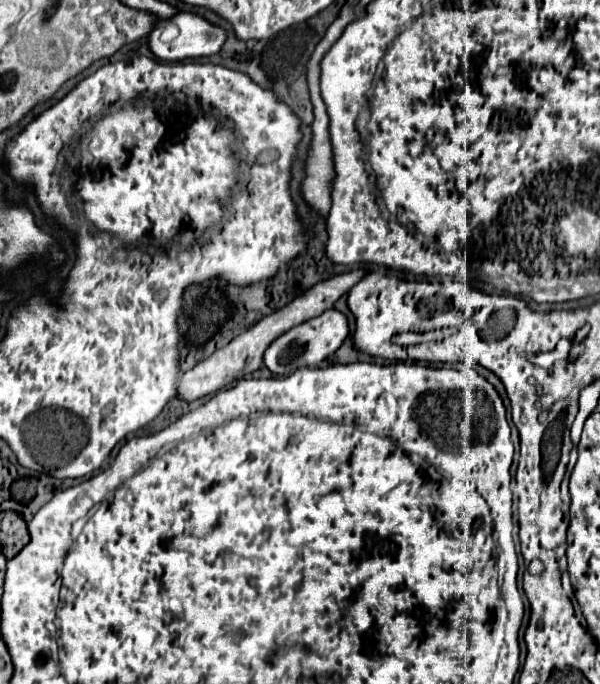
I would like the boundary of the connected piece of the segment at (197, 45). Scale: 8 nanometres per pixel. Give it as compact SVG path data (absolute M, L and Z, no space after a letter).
M178 13L172 19L162 19L150 33L150 49L162 61L182 61L216 55L226 43L226 29L212 25L198 13Z

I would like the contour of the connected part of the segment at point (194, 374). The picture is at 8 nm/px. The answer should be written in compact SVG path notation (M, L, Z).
M358 267L358 269L352 269L352 271L344 273L344 275L336 275L336 277L330 277L326 281L320 281L320 283L316 283L316 287L308 289L306 293L302 293L294 301L290 301L286 307L282 307L282 309L262 317L258 323L248 327L238 337L234 337L226 347L214 351L210 357L200 361L194 369L186 371L182 375L182 379L180 379L180 385L178 385L178 397L184 399L184 401L194 401L194 399L198 399L202 395L214 393L220 387L230 385L230 383L242 379L248 373L254 373L256 369L260 369L264 365L264 351L272 345L272 341L276 341L280 335L284 335L288 329L296 327L298 323L304 323L304 321L308 321L312 317L318 317L326 309L334 307L334 303L342 295L346 295L364 275L366 275L366 271L362 267Z

